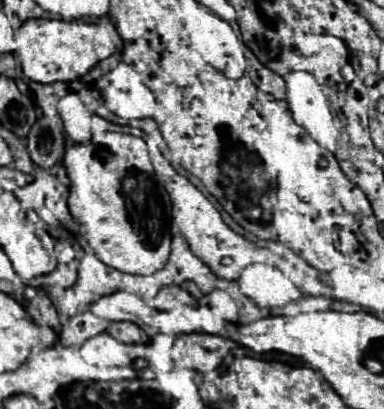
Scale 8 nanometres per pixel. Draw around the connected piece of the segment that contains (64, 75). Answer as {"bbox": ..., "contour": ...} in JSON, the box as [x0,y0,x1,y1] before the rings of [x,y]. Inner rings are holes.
{"bbox":[16,18,114,84],"contour":[[[32,18],[24,22],[16,36],[16,54],[20,56],[20,66],[22,66],[22,76],[30,82],[40,82],[40,84],[52,84],[56,80],[76,80],[84,76],[90,68],[94,68],[100,60],[112,56],[114,52],[114,42],[110,38],[110,32],[100,26],[98,22],[90,20],[60,20],[60,18],[50,18],[50,20],[38,20]]]}

